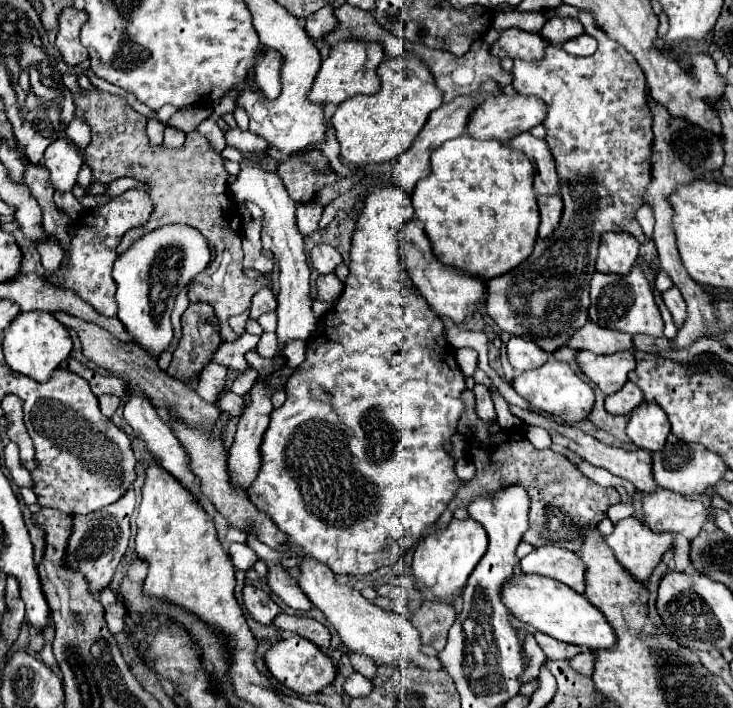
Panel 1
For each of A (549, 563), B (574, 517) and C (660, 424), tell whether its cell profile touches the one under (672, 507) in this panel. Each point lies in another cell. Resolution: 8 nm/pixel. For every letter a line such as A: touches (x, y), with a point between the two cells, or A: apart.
A: apart
B: apart
C: apart

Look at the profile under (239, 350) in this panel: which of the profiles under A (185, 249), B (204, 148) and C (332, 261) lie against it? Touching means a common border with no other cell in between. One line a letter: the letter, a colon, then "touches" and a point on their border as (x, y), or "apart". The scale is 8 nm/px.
A: apart
B: touches (231, 341)
C: apart

